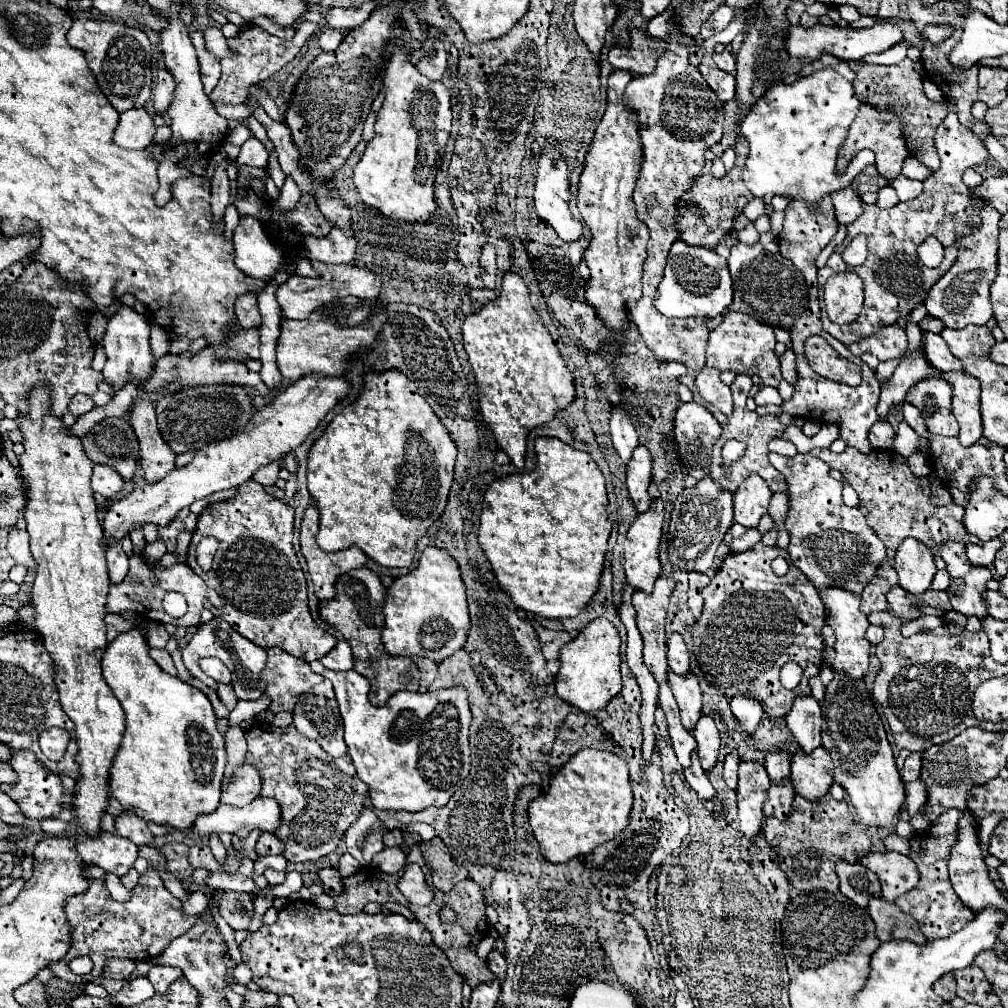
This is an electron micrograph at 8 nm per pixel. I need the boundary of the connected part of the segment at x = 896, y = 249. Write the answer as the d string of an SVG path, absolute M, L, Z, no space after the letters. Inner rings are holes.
M951 100L947 102L947 110L949 110L949 114L941 122L941 126L937 128L937 134L935 134L935 146L941 156L941 166L937 172L933 172L923 182L925 184L923 194L917 196L915 200L899 202L897 206L893 206L889 210L881 210L877 204L863 204L863 214L853 224L847 226L845 244L849 244L857 234L865 234L867 242L869 242L869 254L867 254L865 264L863 266L849 266L841 258L841 252L833 252L827 260L827 266L817 272L823 328L825 328L825 332L829 332L833 338L843 342L845 346L851 346L855 340L859 340L859 336L873 334L873 330L881 328L883 324L893 324L899 316L909 316L911 310L927 298L929 288L953 266L953 262L957 258L957 250L959 250L957 238L977 231L980 226L981 202L977 202L975 208L971 208L969 188L963 184L961 176L963 176L965 168L985 164L989 152L983 146L983 142L979 140L979 136L975 136L971 130L967 130L963 124L959 124L955 104L951 104ZM931 234L937 236L945 248L945 258L943 258L941 266L937 266L937 268L927 268L925 264L919 262L919 256L917 256L917 246ZM847 270L855 270L863 278L865 304L863 304L863 310L855 322L839 326L827 318L825 302L823 302L823 284L833 274L847 272Z

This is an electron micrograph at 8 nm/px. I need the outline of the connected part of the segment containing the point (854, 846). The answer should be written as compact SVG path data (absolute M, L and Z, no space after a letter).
M795 794L787 820L777 820L773 816L765 818L763 834L769 846L775 850L787 880L801 892L837 892L839 878L835 874L835 860L843 858L847 862L855 862L857 852L871 848L871 836L855 822L847 800L839 802L831 794L825 794L823 800L815 802Z

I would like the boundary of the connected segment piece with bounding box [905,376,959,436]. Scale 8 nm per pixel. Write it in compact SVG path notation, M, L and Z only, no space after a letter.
M927 378L909 390L905 400L921 410L931 434L959 434L959 424L951 414L951 384L945 384L945 380Z

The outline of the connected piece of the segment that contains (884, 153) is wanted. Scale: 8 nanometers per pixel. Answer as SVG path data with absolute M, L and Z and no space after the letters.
M863 104L861 108L859 108L859 112L857 112L857 118L853 120L853 124L851 124L851 128L849 128L849 134L847 134L847 138L845 138L845 142L843 142L843 146L839 148L839 160L837 160L837 168L835 168L835 172L837 174L843 174L845 172L845 168L847 168L847 162L855 156L855 152L859 152L859 150L863 150L863 148L873 148L873 152L875 152L875 156L877 156L877 170L879 170L879 174L883 176L883 178L887 178L889 182L901 172L901 164L903 164L903 160L907 158L907 148L905 148L905 142L903 142L903 134L901 134L901 124L899 124L899 116L895 116L891 122L881 122L881 118L879 118L879 112L871 106L871 104Z

